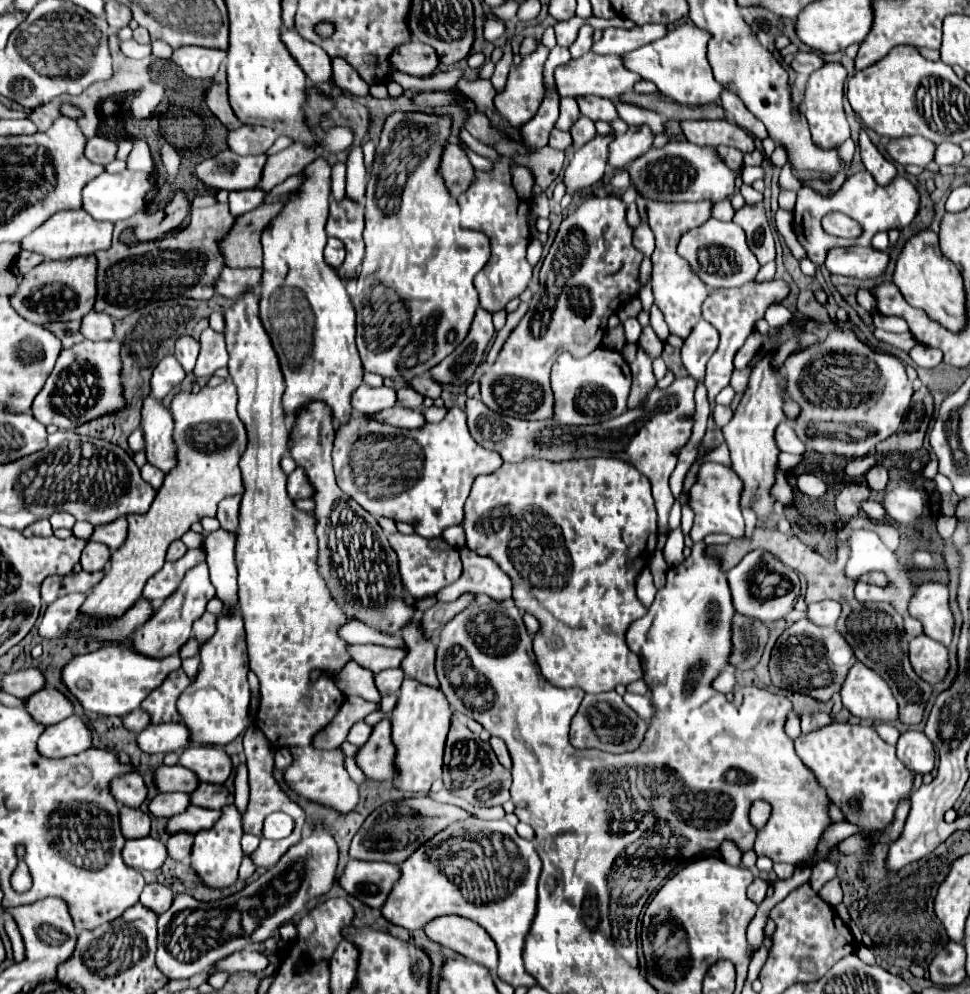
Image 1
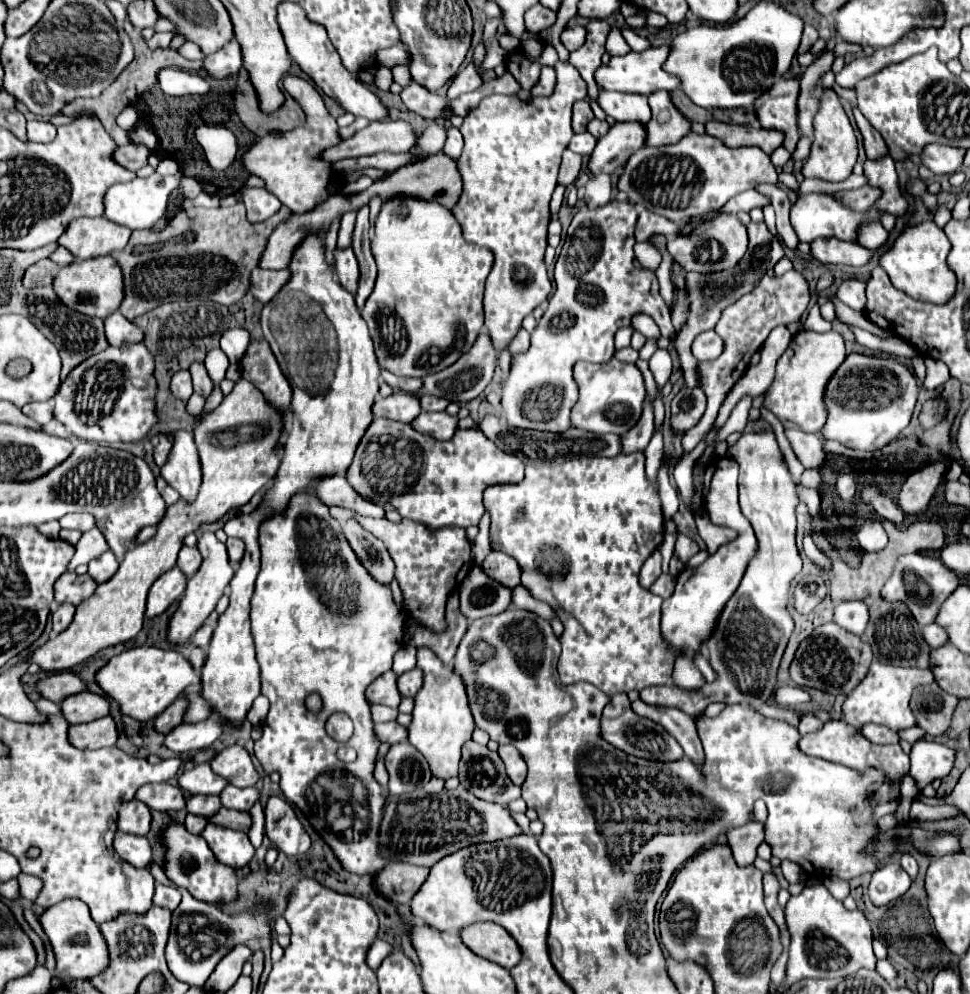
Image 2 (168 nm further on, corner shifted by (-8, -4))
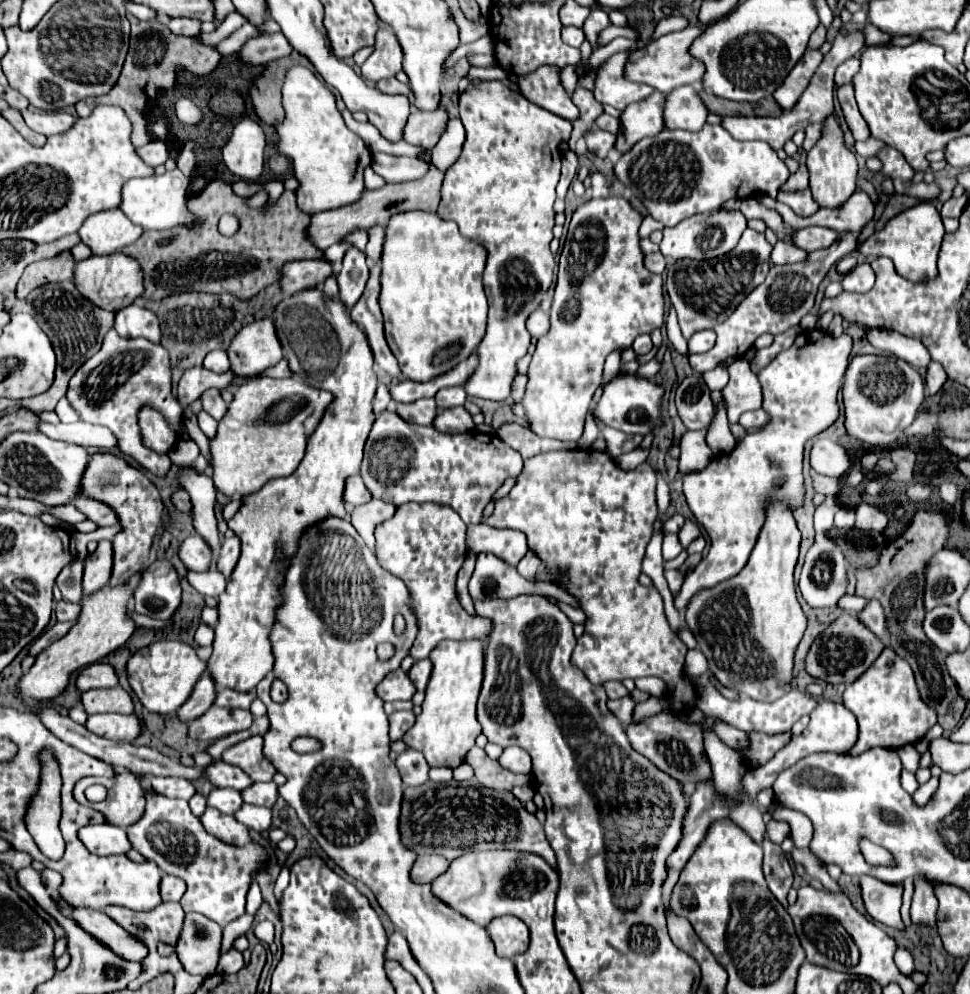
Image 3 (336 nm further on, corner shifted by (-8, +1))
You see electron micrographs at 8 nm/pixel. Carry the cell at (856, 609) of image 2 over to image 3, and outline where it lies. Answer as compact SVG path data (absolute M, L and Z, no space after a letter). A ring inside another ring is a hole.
M869 601L869 605L865 607L865 611L859 613L859 619L861 619L879 639L887 639L887 637L889 637L885 611L883 611L883 607L881 607L879 601Z

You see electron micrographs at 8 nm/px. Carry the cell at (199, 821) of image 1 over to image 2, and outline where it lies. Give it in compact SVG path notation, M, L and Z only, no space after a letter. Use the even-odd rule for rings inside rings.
M221 808L217 814L213 814L209 818L211 824L217 826L225 826L225 828L233 828L233 830L243 830L247 832L251 826L251 816L247 812L239 812L239 810L229 810L229 808Z

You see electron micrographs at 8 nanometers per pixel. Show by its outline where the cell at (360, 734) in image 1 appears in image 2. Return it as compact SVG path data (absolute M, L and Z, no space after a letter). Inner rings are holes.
M385 722L385 724L375 724L375 738L379 742L387 742L387 744L395 744L395 742L403 742L407 740L407 728L399 726L397 722Z

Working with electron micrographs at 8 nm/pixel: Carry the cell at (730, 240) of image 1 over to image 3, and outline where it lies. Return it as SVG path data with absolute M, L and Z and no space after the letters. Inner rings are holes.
M719 209L719 211L713 211L709 215L697 213L693 217L683 219L675 227L663 229L661 253L665 257L669 257L671 261L679 261L683 257L697 259L697 261L703 261L703 259L709 259L709 257L719 257L721 253L729 253L737 245L737 241L743 235L745 229L747 229L747 219L743 217L741 211Z

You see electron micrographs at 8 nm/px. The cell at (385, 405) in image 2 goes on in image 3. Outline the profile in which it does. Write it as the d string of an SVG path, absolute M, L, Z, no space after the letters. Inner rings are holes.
M421 399L409 405L393 405L395 411L405 417L405 421L413 421L415 425L433 425L437 417L437 405L435 399Z

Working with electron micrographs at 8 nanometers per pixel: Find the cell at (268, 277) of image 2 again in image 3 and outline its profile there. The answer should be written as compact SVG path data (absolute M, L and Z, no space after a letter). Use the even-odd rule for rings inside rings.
M325 259L291 261L289 265L285 265L285 273L281 277L283 297L291 297L305 289L321 289L325 279L333 275L335 275L335 267Z

